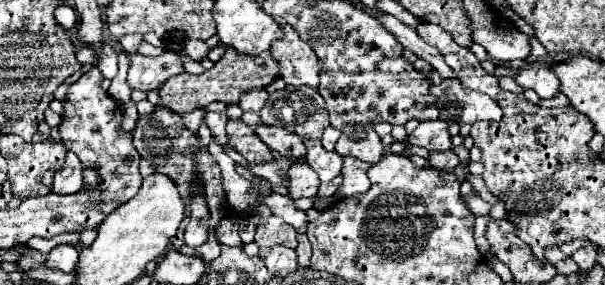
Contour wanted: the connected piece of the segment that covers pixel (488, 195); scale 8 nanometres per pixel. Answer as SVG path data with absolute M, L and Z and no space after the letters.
M470 175L470 183L472 183L473 188L478 192L479 196L488 202L491 207L497 202L497 197L495 197L486 187L482 176Z

